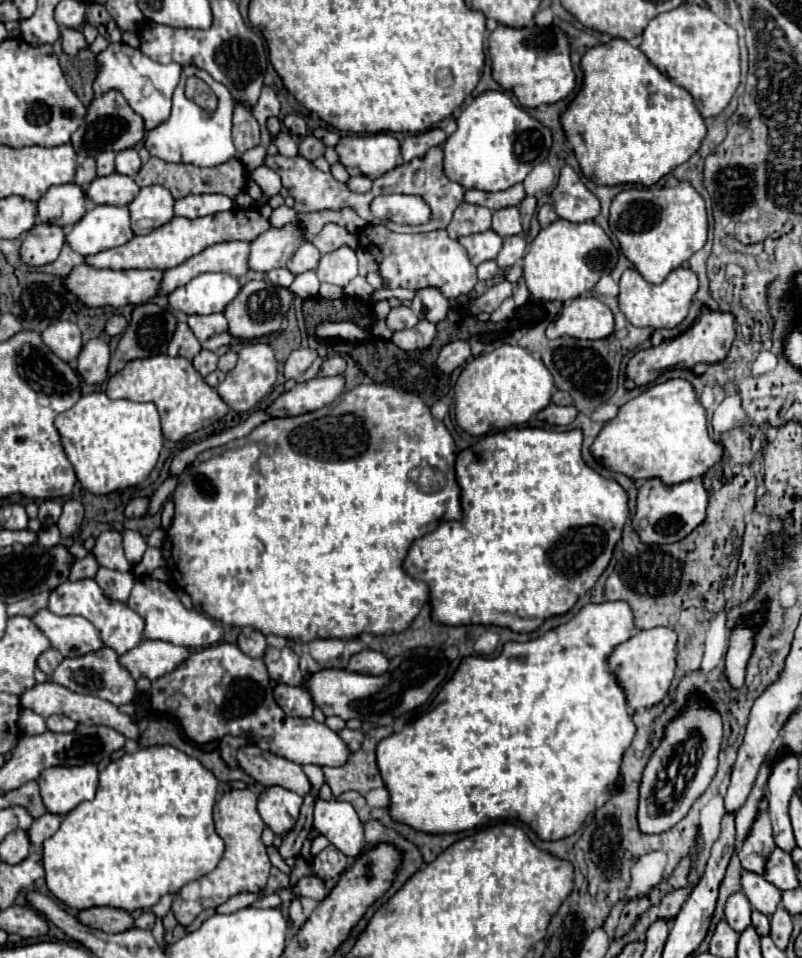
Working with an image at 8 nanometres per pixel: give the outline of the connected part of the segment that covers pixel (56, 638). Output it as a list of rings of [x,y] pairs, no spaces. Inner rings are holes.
[[[40,610],[32,622],[48,636],[52,648],[64,658],[84,656],[104,648],[100,632],[82,616],[56,616],[50,610]]]

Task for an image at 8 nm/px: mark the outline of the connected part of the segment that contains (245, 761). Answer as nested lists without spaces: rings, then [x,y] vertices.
[[[248,744],[238,750],[238,764],[256,782],[260,782],[260,778],[268,778],[262,780],[266,786],[278,784],[300,796],[306,796],[310,790],[310,782],[300,764],[294,764],[272,752],[264,752],[256,744]]]

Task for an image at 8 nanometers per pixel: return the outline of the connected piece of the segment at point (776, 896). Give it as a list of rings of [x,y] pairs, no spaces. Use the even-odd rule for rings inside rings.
[[[754,872],[742,874],[742,892],[750,900],[752,908],[766,916],[772,916],[778,904],[782,902],[782,892],[774,884],[770,884],[764,876],[758,876]]]

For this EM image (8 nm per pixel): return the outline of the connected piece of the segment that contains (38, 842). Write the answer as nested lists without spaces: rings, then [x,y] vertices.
[[[46,812],[44,816],[36,818],[28,830],[32,846],[42,848],[42,842],[60,828],[60,822],[62,822],[62,814],[52,814],[52,812]]]

